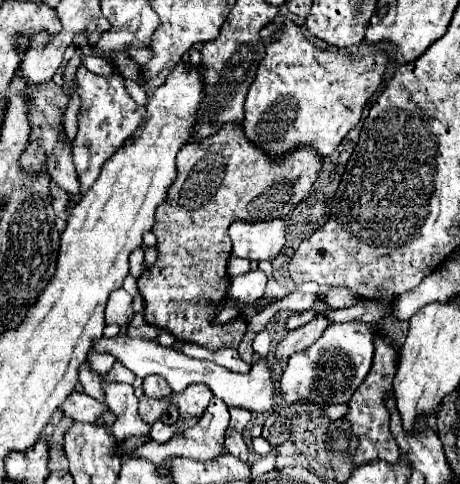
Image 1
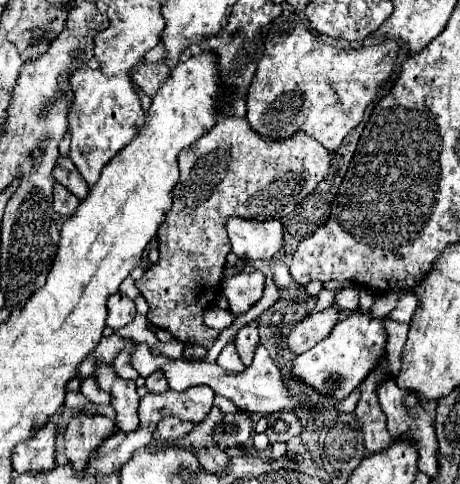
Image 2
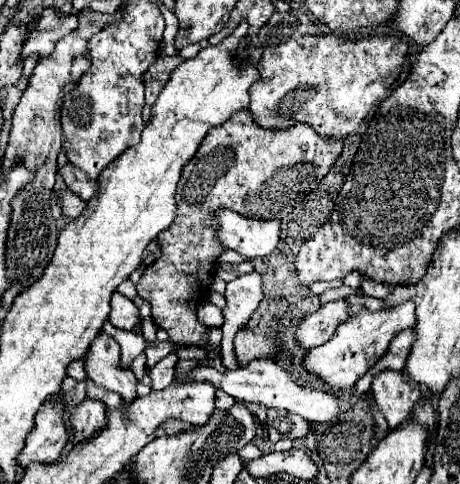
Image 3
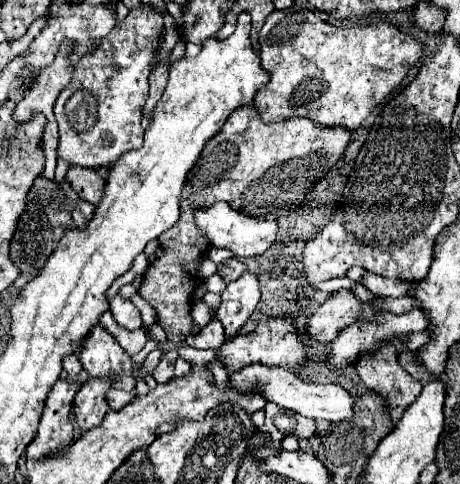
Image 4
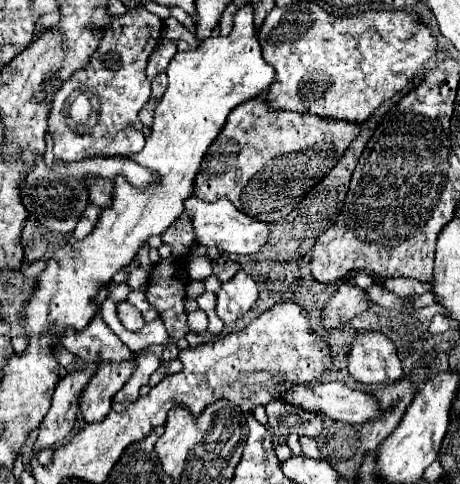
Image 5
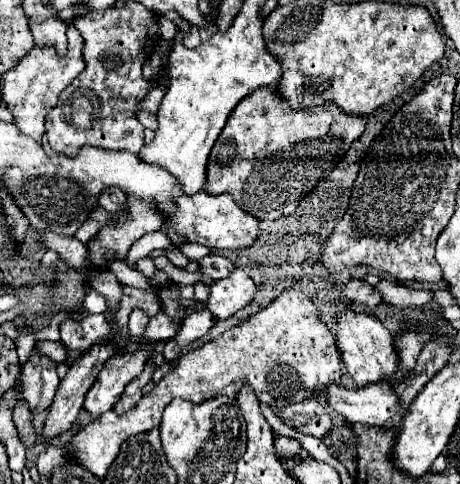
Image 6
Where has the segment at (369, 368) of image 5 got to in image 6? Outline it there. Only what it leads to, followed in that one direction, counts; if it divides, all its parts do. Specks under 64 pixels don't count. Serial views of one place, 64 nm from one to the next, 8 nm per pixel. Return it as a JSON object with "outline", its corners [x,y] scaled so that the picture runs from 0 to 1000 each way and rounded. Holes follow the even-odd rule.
{"outline":[[[752,640],[739,649],[726,649],[726,669],[730,669],[730,707],[739,719],[743,744],[774,798],[796,798],[796,793],[809,793],[813,785],[848,781],[852,769],[865,764],[865,736],[852,711],[852,694],[817,653],[796,645],[778,649],[778,645]]]}

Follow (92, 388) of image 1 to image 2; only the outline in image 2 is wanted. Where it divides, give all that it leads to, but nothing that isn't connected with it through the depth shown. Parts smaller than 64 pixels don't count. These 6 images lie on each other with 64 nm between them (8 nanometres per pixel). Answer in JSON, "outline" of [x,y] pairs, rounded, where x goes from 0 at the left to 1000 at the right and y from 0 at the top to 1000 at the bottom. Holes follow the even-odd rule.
{"outline":[[[191,781],[191,785],[178,789],[178,814],[183,814],[196,831],[204,831],[204,835],[239,835],[239,831],[243,831],[243,818],[239,818],[235,810],[226,810],[226,806],[209,793],[204,781]]]}

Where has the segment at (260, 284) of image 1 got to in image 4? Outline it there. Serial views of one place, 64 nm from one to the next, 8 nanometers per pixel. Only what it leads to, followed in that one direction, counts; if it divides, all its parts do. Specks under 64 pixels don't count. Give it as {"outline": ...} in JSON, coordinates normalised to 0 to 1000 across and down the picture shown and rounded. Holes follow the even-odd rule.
{"outline":[[[530,562],[517,579],[500,583],[483,603],[483,628],[470,640],[474,657],[483,657],[491,698],[504,694],[552,645],[565,620],[565,591],[552,566]]]}

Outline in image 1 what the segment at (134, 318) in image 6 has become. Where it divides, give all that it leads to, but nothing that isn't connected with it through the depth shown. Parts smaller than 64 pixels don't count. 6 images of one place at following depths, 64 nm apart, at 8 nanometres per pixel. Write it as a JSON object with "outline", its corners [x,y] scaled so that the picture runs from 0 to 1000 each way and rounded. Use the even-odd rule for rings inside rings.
{"outline":[[[270,595],[248,599],[230,628],[230,669],[270,674],[278,661],[287,661],[287,653],[287,612]]]}

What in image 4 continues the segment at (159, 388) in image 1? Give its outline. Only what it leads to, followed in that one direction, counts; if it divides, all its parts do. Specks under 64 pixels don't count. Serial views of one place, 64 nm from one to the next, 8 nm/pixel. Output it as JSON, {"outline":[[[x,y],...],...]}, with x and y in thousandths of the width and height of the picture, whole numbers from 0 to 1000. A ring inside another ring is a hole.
{"outline":[[[383,723],[357,727],[348,752],[339,756],[339,769],[330,769],[330,777],[339,781],[343,793],[357,793],[365,781],[378,777],[378,744],[383,744],[383,740],[387,740],[387,736],[383,736]]]}

